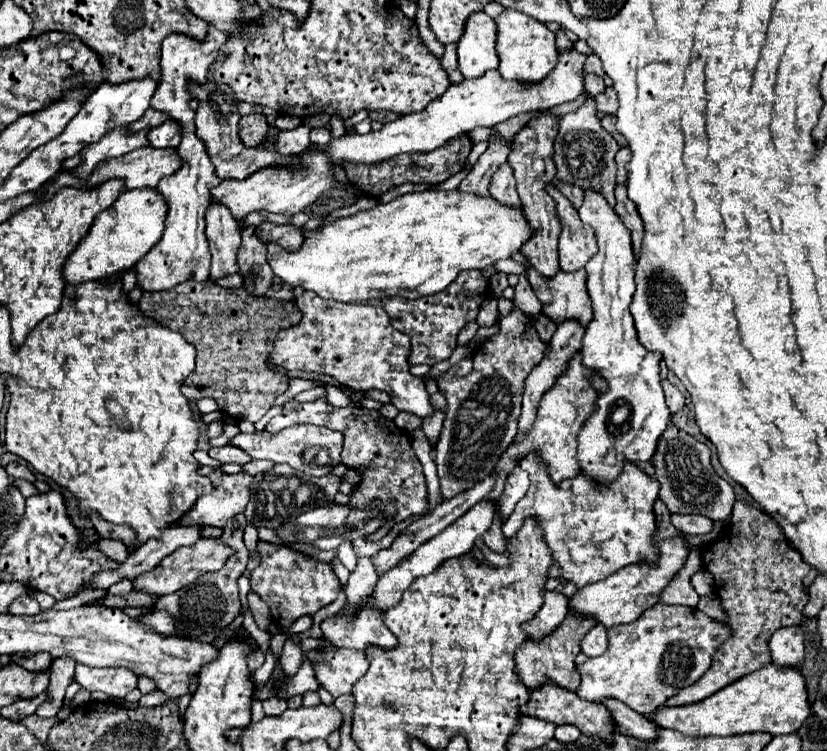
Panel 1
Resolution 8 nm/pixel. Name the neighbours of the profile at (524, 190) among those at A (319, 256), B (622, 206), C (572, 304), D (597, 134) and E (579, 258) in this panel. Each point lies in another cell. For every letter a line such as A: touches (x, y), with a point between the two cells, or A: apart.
A: touches (529, 225)
B: apart
C: touches (543, 275)
D: touches (553, 150)
E: touches (558, 220)

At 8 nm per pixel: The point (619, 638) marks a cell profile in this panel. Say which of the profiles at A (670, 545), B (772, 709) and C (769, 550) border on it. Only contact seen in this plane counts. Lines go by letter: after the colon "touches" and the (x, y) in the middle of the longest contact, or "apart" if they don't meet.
A: touches (634, 619)
B: touches (656, 709)
C: touches (709, 664)

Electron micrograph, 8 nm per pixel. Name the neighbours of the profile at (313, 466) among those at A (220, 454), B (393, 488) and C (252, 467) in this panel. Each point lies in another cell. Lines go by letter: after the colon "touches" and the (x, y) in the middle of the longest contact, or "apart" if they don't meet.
A: touches (241, 449)
B: touches (315, 425)
C: touches (265, 459)

